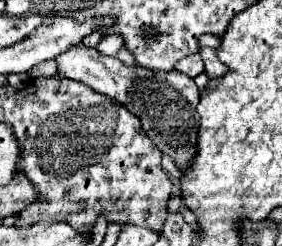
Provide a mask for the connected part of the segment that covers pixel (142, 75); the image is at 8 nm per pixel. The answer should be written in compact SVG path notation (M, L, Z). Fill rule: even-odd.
M76 44L68 48L64 54L56 56L58 76L66 76L76 82L84 82L94 92L100 92L104 96L110 96L112 100L120 102L124 108L128 108L140 122L148 138L164 152L168 154L174 164L184 170L196 156L196 142L198 142L198 112L196 102L198 86L192 78L182 76L178 70L170 72L154 72L142 66L128 66L122 64L118 58L102 56L96 48L88 48L82 44Z

